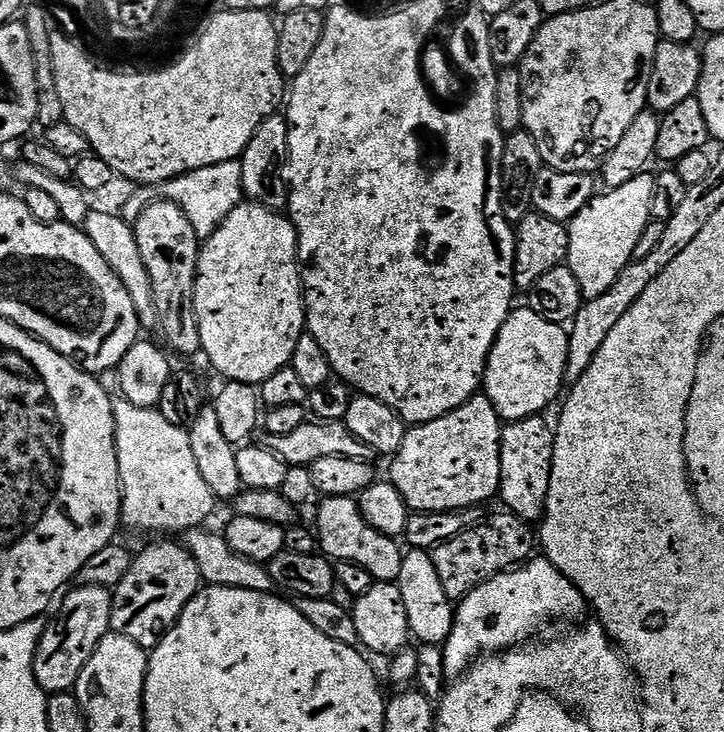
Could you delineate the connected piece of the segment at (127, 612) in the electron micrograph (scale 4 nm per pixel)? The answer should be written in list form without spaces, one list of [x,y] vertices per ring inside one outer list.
[[[164,540],[161,544],[152,544],[141,552],[135,553],[129,572],[112,592],[112,627],[111,631],[122,634],[141,644],[145,650],[151,650],[159,644],[164,633],[175,624],[182,610],[196,597],[202,587],[200,567],[183,543],[171,544]]]

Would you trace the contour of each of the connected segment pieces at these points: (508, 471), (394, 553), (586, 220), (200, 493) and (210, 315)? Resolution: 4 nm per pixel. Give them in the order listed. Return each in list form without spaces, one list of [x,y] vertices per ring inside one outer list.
[[[543,415],[532,416],[530,419],[518,420],[509,423],[501,431],[502,476],[500,480],[500,498],[503,498],[503,507],[513,516],[529,522],[540,522],[544,518],[544,508],[548,505],[550,474],[553,470],[553,454],[556,445],[556,433],[553,425]]]
[[[351,496],[339,498],[324,498],[319,501],[320,509],[316,512],[314,531],[318,541],[318,548],[329,560],[345,560],[370,570],[373,581],[396,582],[402,574],[404,552],[397,541],[391,536],[384,536],[374,526],[366,522],[359,503]]]
[[[643,174],[625,185],[597,194],[567,225],[568,237],[570,238],[570,250],[568,251],[567,266],[575,274],[585,299],[601,297],[616,284],[621,274],[637,259],[641,251],[640,243],[648,232],[648,223],[653,223],[652,207],[656,196],[657,177],[652,174]]]
[[[119,394],[112,396],[112,413],[123,523],[140,532],[160,532],[165,528],[180,534],[207,525],[218,501],[194,462],[188,428],[166,422],[156,408],[134,406],[134,402]]]
[[[241,202],[236,209],[229,216],[227,216],[223,222],[218,226],[218,230],[214,230],[214,234],[207,237],[203,241],[200,250],[200,261],[198,262],[198,270],[196,271],[196,289],[194,290],[194,306],[196,307],[196,317],[198,318],[198,330],[200,331],[200,346],[203,355],[208,355],[208,360],[217,368],[218,371],[224,375],[225,381],[237,380],[243,384],[251,384],[253,386],[259,386],[266,382],[266,378],[270,378],[270,374],[278,374],[278,370],[289,367],[292,362],[292,355],[294,354],[294,346],[298,346],[298,338],[305,335],[306,321],[304,319],[304,290],[302,287],[302,269],[300,261],[296,254],[296,227],[292,225],[291,219],[283,211],[273,210],[265,206],[265,204],[254,204],[251,202]]]

